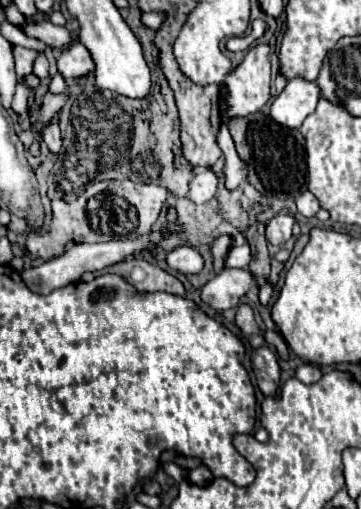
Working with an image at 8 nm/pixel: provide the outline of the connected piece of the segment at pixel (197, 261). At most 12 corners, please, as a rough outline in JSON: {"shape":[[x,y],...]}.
{"shape":[[178,247],[166,256],[170,268],[196,274],[202,256],[188,247]]}

